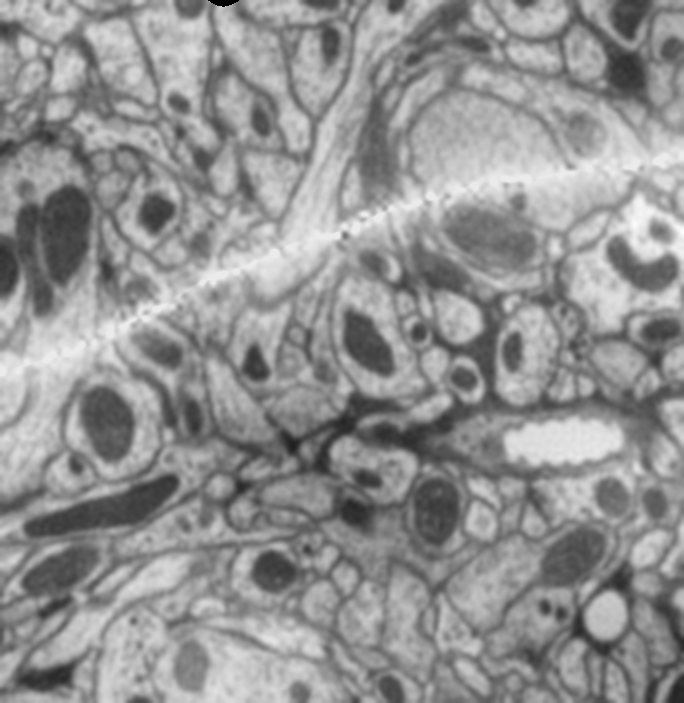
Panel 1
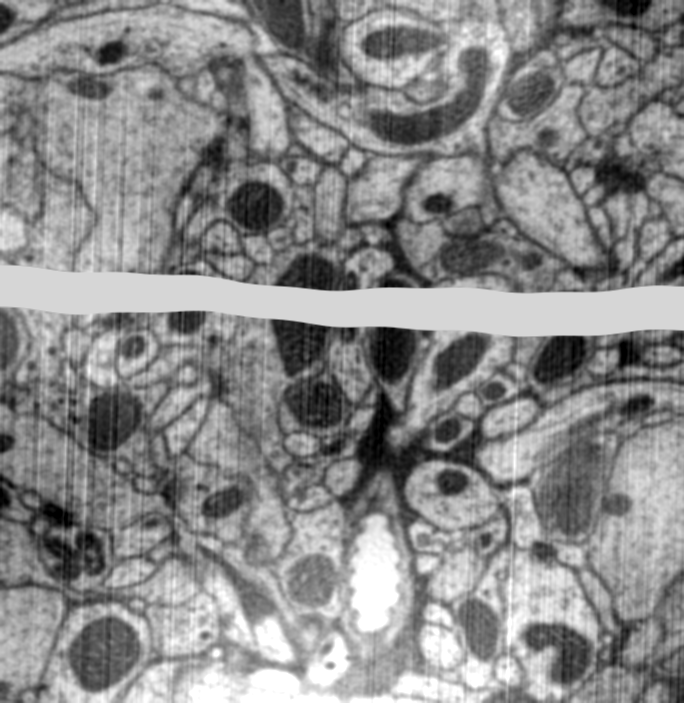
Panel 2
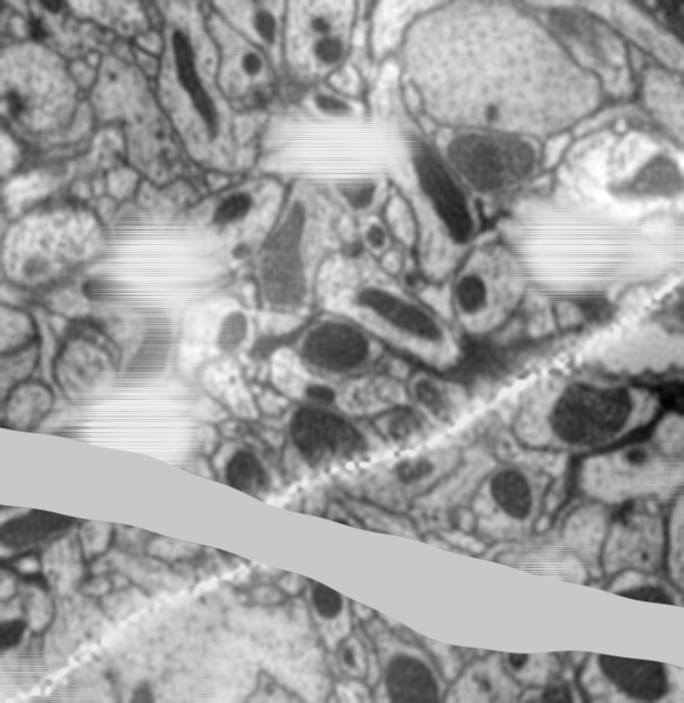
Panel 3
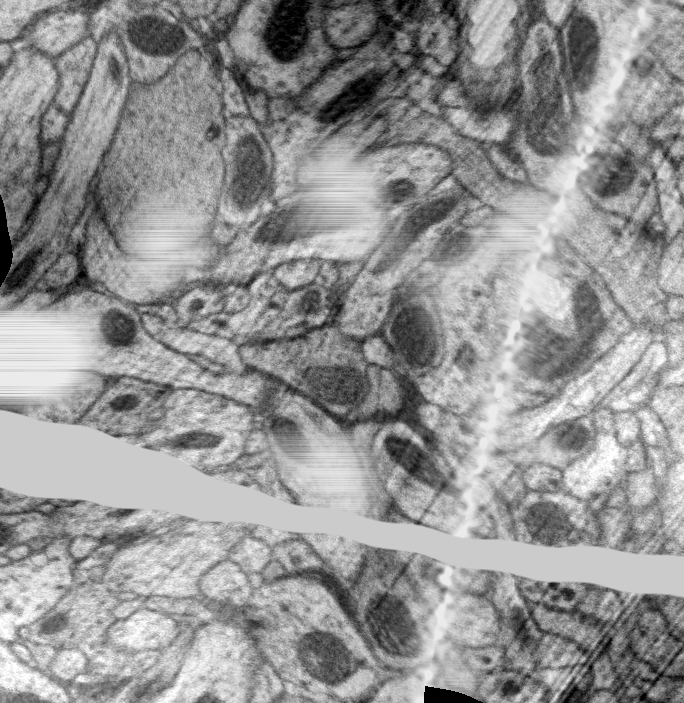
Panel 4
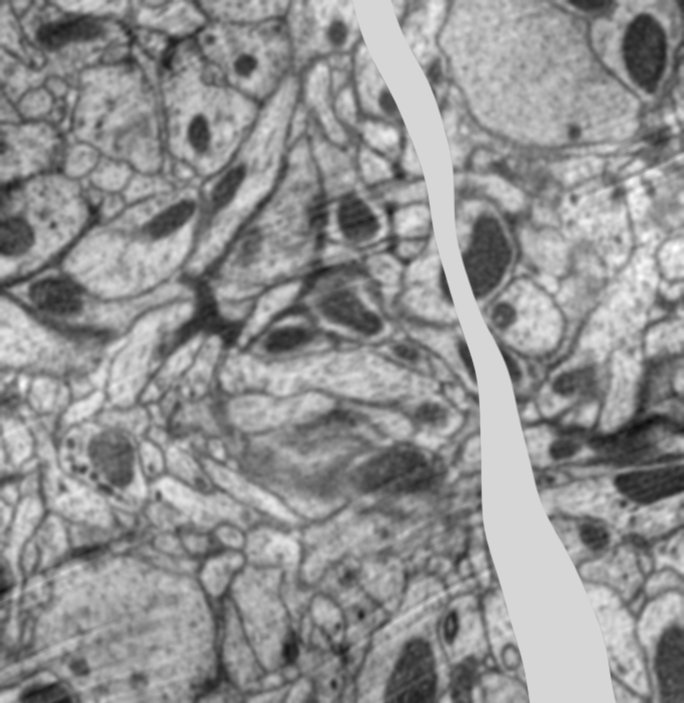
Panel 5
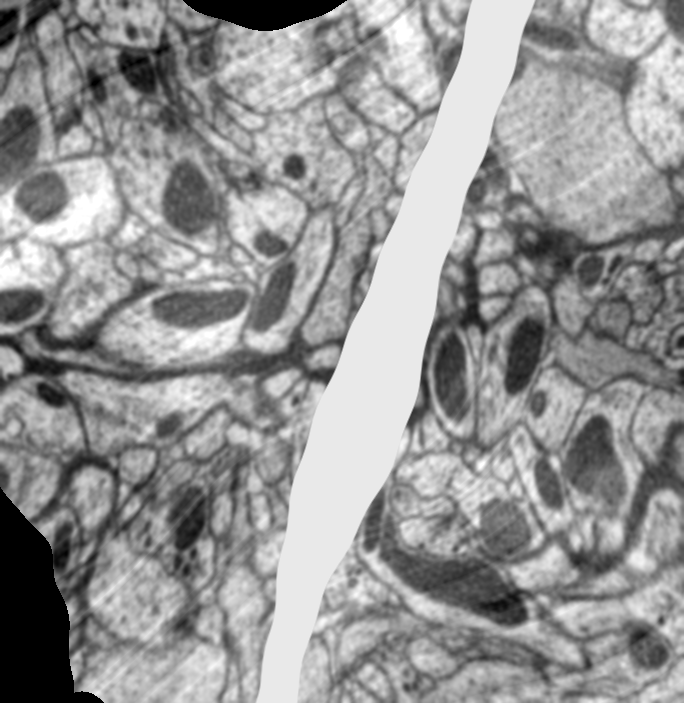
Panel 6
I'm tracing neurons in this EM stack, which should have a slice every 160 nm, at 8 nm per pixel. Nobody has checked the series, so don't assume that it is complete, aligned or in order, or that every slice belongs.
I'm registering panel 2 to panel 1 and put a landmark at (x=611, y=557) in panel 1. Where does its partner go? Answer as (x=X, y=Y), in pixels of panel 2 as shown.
(x=256, y=575)

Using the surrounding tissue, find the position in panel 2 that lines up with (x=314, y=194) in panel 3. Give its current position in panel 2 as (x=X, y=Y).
(x=556, y=285)

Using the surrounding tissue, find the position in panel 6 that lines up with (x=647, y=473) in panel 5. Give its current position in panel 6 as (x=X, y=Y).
(x=676, y=572)

